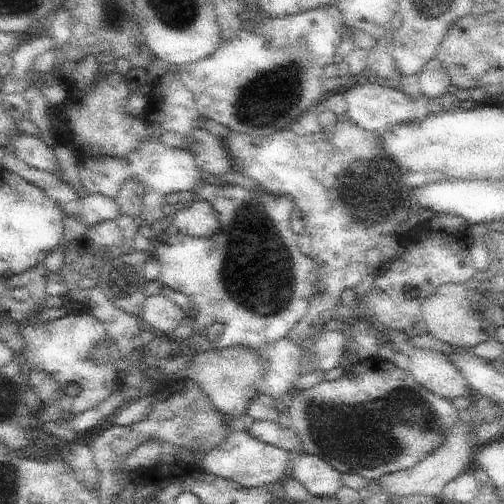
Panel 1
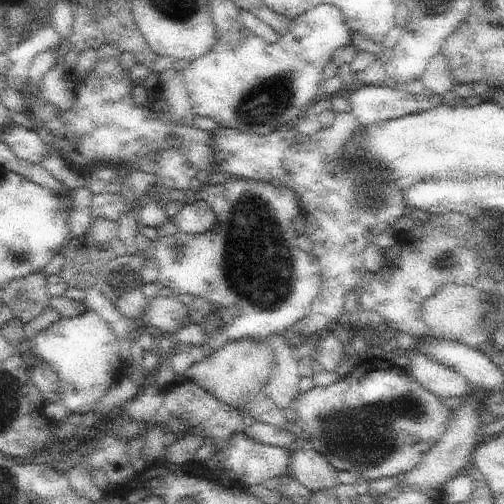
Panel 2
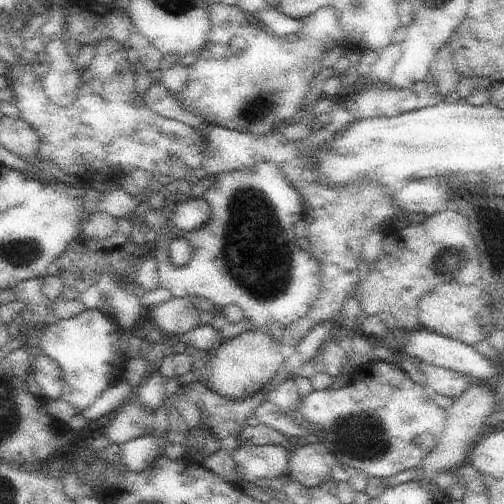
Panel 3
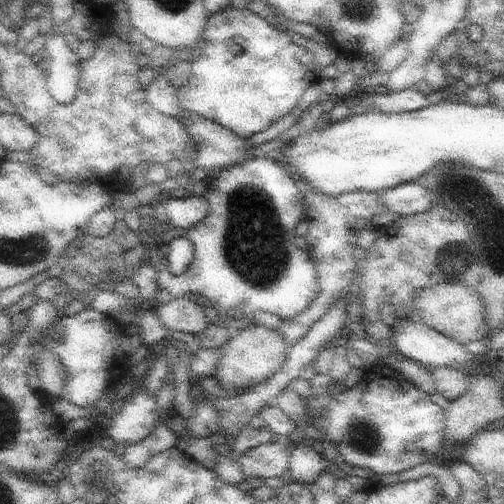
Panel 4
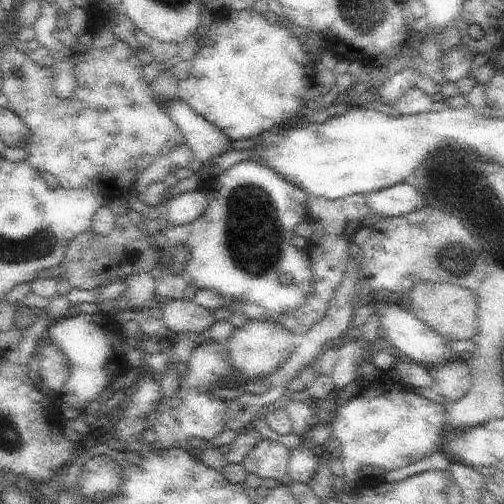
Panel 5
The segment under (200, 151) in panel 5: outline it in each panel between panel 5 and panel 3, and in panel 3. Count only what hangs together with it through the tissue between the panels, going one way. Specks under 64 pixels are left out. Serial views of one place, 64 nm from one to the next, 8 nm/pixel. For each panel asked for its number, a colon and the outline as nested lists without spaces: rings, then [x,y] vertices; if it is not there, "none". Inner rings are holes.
3: [[[335,104],[331,114],[331,122],[323,126],[321,130],[313,130],[303,140],[285,140],[283,130],[275,130],[273,134],[267,136],[255,136],[255,134],[245,134],[239,130],[229,130],[223,126],[207,126],[205,130],[199,130],[205,134],[205,158],[203,158],[203,170],[207,176],[221,176],[227,172],[251,172],[257,170],[257,166],[265,164],[275,164],[279,170],[285,174],[287,182],[299,192],[303,200],[303,220],[307,224],[307,234],[305,238],[309,240],[309,252],[313,258],[317,258],[321,266],[321,292],[311,306],[311,310],[305,314],[305,318],[297,320],[295,324],[289,324],[283,330],[281,346],[285,352],[293,352],[305,336],[321,326],[323,322],[333,320],[335,316],[341,314],[343,302],[355,294],[357,284],[359,284],[359,272],[357,264],[361,260],[361,250],[363,242],[369,234],[373,232],[387,232],[389,230],[389,220],[399,212],[397,202],[393,202],[391,190],[387,186],[373,182],[373,180],[361,180],[353,184],[343,184],[343,186],[331,186],[325,184],[325,180],[319,174],[319,158],[327,150],[331,150],[333,142],[341,138],[341,132],[347,132],[349,126],[353,126],[355,118],[353,112],[343,108],[341,104]]]
4: [[[183,112],[181,122],[187,126],[189,136],[197,146],[195,166],[201,166],[207,174],[229,170],[249,160],[247,138],[235,136],[229,128],[191,112]]]

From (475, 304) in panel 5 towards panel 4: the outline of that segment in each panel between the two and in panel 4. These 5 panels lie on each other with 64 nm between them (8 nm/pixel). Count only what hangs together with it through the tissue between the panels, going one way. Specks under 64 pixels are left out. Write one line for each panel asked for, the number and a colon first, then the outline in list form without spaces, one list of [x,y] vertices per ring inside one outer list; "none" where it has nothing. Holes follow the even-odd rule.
4: [[[441,282],[433,288],[425,288],[415,296],[415,316],[417,320],[425,322],[429,328],[441,332],[443,336],[467,346],[473,340],[487,340],[489,326],[487,326],[487,312],[483,296],[477,288],[457,284],[457,282]]]

